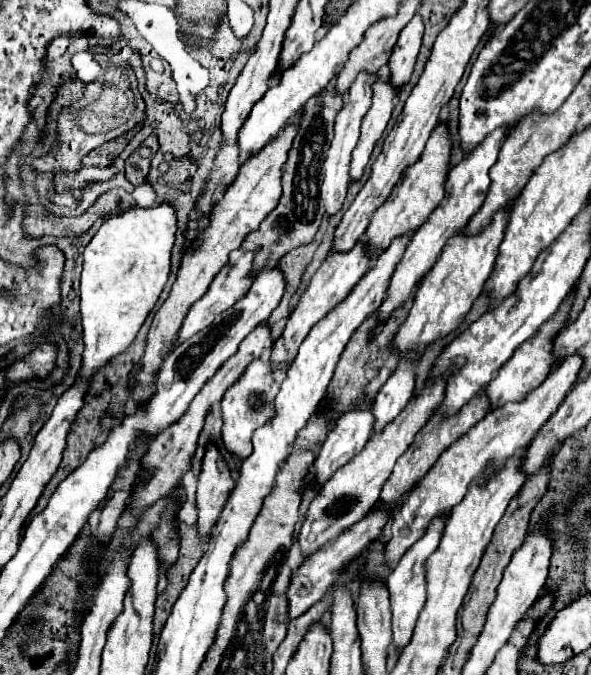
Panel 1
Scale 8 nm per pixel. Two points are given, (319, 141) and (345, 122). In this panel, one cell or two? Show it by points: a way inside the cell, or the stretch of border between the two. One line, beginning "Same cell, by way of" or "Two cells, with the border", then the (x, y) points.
Two cells, with the border (326, 215), (320, 193), (322, 163), (325, 162), (326, 151), (329, 151), (330, 143), (333, 141), (335, 118), (343, 107), (345, 96)

